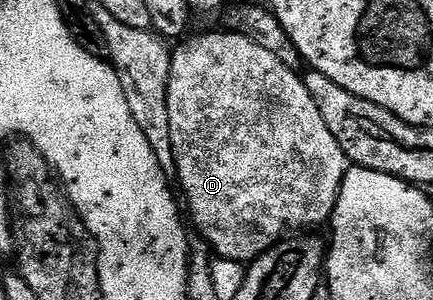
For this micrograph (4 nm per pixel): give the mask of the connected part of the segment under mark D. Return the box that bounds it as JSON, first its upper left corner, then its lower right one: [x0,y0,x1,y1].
[167,30,347,262]

